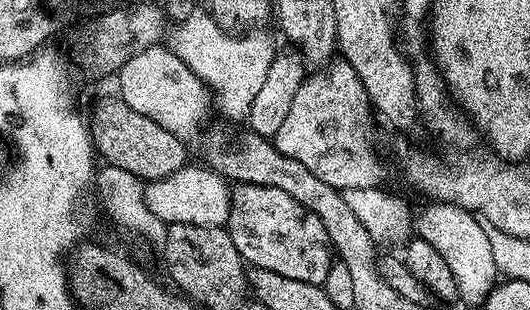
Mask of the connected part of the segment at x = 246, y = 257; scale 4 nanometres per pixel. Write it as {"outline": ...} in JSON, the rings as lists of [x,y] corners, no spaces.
{"outline":[[[238,184],[230,192],[231,211],[227,228],[246,266],[275,271],[287,279],[324,286],[335,253],[321,219],[300,205],[287,191],[266,185]]]}

